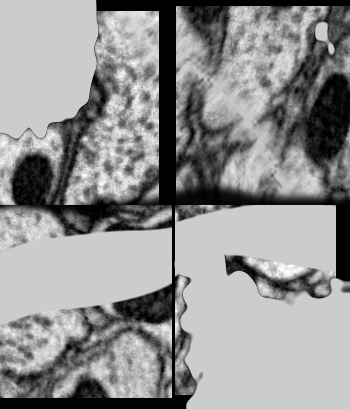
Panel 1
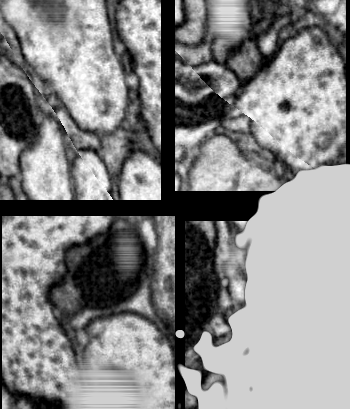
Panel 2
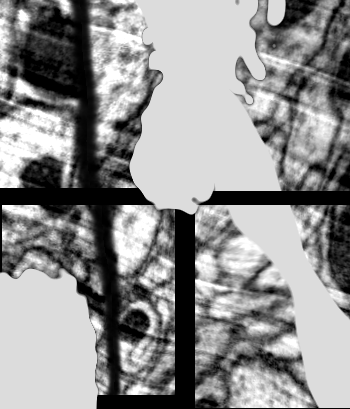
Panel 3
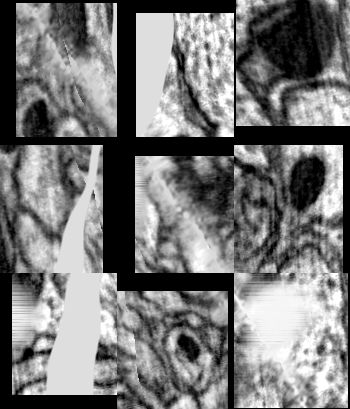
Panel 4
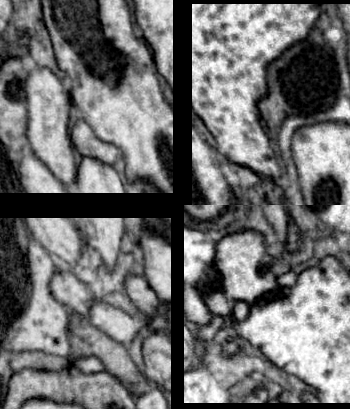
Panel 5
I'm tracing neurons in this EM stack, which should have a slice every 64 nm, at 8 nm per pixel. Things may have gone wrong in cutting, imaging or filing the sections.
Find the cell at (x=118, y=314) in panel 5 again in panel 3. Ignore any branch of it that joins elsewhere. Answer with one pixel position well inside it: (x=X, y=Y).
(x=234, y=304)

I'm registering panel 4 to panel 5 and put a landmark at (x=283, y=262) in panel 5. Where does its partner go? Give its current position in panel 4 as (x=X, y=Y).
(x=267, y=256)

